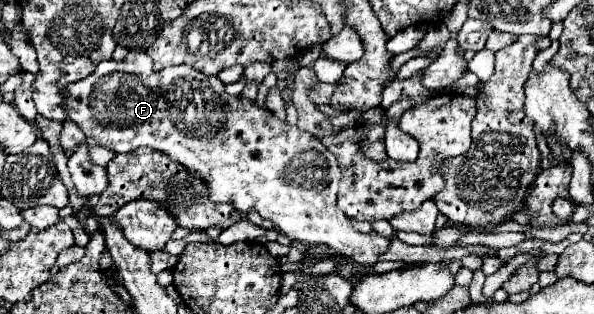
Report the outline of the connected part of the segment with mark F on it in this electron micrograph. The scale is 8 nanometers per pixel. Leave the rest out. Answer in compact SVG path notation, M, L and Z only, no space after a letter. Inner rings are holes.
M128 52L128 56L122 60L122 62L116 62L116 60L102 60L96 68L94 68L94 74L90 74L90 78L84 78L82 82L72 82L68 86L68 94L66 94L66 118L76 122L80 126L80 130L86 134L86 138L94 138L100 146L116 152L116 154L126 154L126 152L132 152L140 146L146 146L146 148L152 148L152 150L160 150L164 152L166 156L170 156L174 162L178 162L180 166L184 166L190 174L202 178L210 190L210 200L216 202L216 204L232 204L240 214L246 214L248 210L254 210L274 222L274 226L284 234L288 236L290 240L298 240L298 242L304 242L304 244L326 244L330 248L334 248L336 252L360 262L360 264L376 264L378 262L378 256L388 248L388 240L376 232L368 232L368 234L362 234L362 232L356 232L350 224L350 218L346 214L342 214L342 210L338 210L338 204L336 204L336 192L338 192L338 182L340 182L340 168L338 168L338 160L334 158L334 154L330 154L330 150L326 150L326 146L314 138L310 132L302 132L298 130L298 126L290 126L286 120L278 118L274 112L270 112L268 108L264 106L256 106L254 100L248 100L248 98L240 98L240 96L232 96L232 102L230 100L224 100L222 94L226 94L224 90L224 82L214 76L206 76L198 70L194 70L192 66L168 66L168 68L162 68L160 72L154 70L154 62L152 58L146 54L146 52Z

